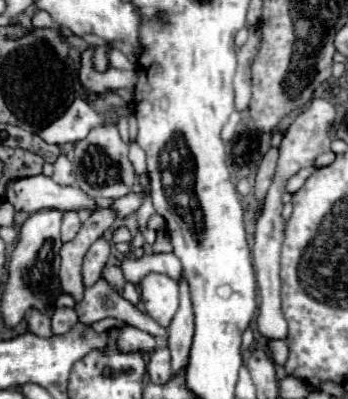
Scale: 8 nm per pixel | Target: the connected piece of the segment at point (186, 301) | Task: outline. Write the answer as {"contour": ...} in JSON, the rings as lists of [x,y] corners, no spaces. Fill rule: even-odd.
{"contour":[[[181,277],[179,279],[179,309],[167,327],[169,331],[169,351],[171,351],[171,367],[173,373],[181,371],[187,365],[189,349],[193,341],[193,309],[191,309],[191,297],[189,297],[189,285]]]}

